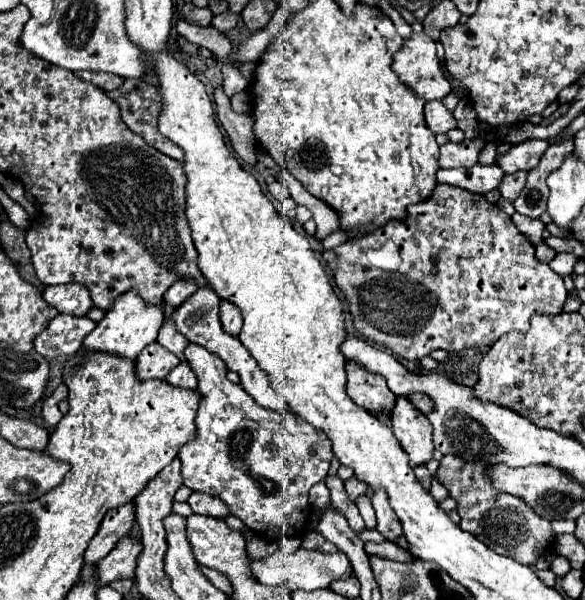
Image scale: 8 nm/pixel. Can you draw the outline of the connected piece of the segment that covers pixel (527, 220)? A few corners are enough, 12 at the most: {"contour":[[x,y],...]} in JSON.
{"contour":[[514,213],[512,221],[532,245],[542,241],[540,219]]}

